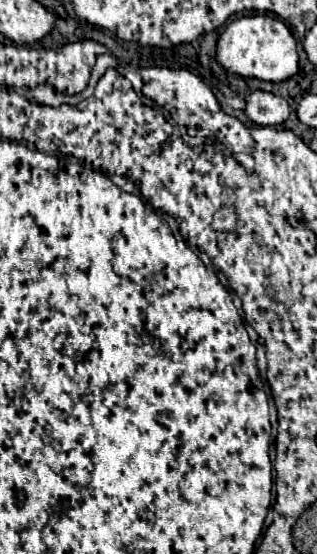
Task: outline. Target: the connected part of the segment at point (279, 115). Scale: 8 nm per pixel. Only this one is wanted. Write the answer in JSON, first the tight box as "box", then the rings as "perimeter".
{"box":[245,91,289,125],"perimeter":[[[253,91],[245,105],[245,115],[255,125],[281,125],[289,117],[289,105],[283,97],[265,91]]]}

